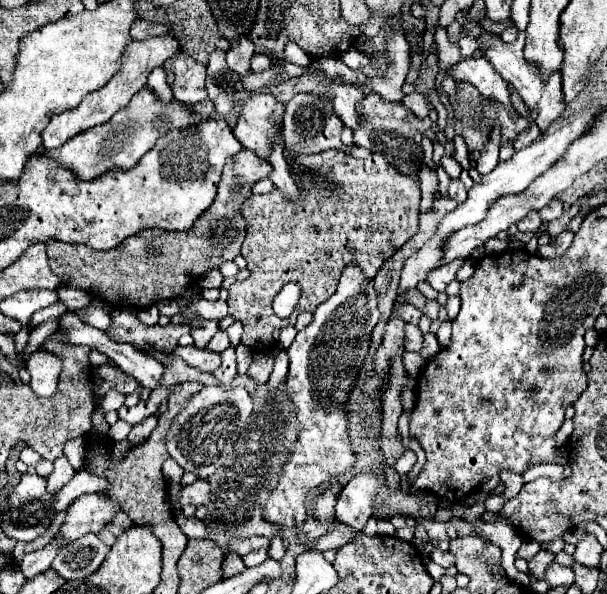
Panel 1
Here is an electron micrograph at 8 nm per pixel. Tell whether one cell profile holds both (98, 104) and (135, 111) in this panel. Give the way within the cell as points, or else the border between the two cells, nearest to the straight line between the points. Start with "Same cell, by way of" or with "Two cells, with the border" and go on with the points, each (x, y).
Two cells, with the border (87, 130), (94, 128), (94, 126), (105, 124), (116, 112), (119, 112), (130, 103), (132, 96), (135, 96), (142, 88), (147, 87)

